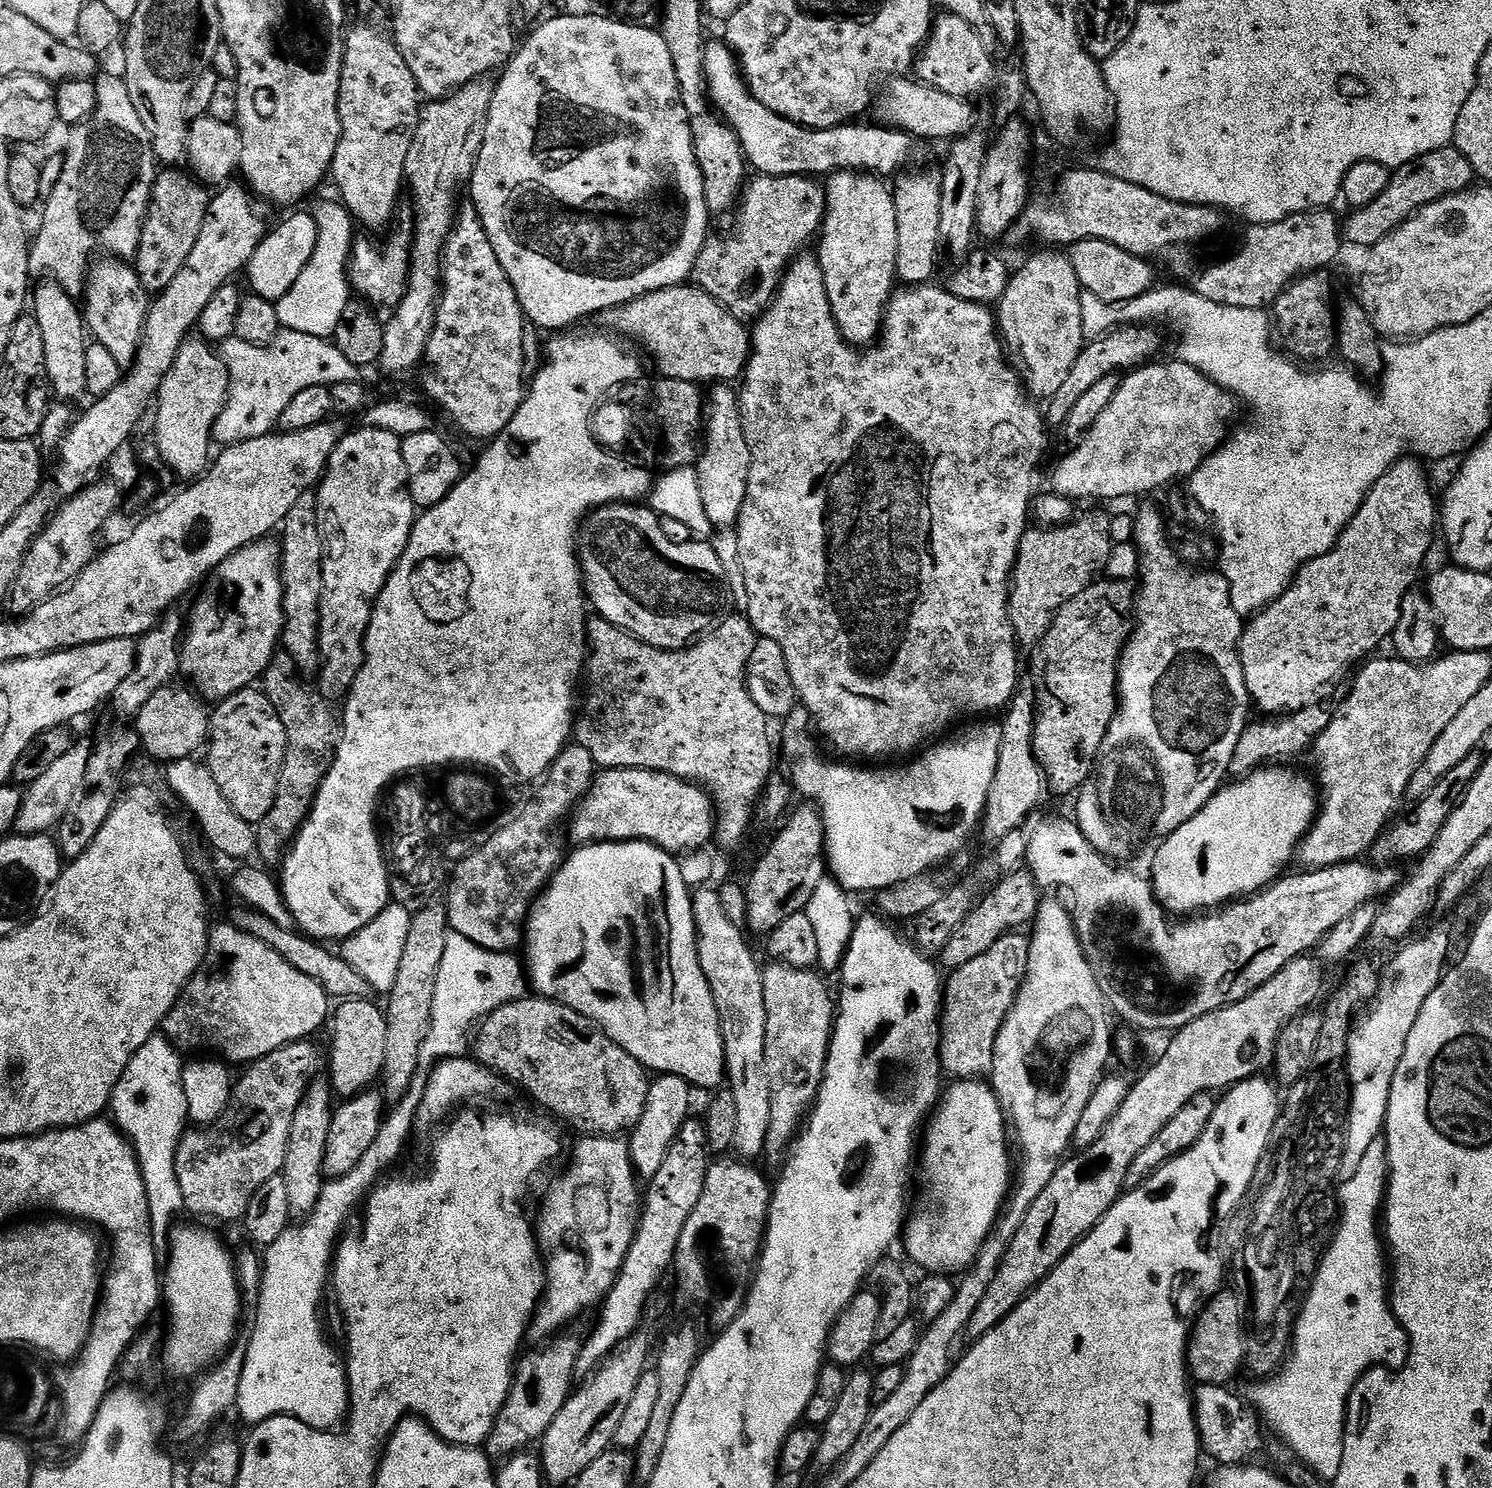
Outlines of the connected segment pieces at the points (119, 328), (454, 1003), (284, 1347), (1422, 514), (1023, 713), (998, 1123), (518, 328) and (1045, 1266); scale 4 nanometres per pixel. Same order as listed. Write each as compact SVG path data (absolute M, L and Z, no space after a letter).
M100 258L89 267L88 282L82 297L84 323L91 339L110 350L121 370L131 368L136 360L149 307L150 294L142 286L131 263L120 258Z
M449 931L446 948L442 953L442 964L438 966L438 978L434 982L434 1004L432 1021L426 1034L426 1042L422 1042L422 1054L418 1054L420 1072L427 1074L442 1060L453 1060L459 1056L467 1057L474 1044L474 1029L498 1006L506 1006L512 1000L522 1000L526 996L526 968L516 954L512 952L495 952L478 946L478 942L470 942L470 938L462 938L462 934Z
M423 1079L412 1081L408 1092L387 1109L374 1146L362 1154L358 1166L354 1166L350 1174L329 1179L322 1190L322 1198L318 1198L318 1206L314 1206L308 1218L290 1226L263 1249L260 1293L254 1300L256 1325L252 1328L252 1341L246 1344L245 1365L234 1407L248 1426L275 1416L301 1420L306 1426L325 1430L345 1423L349 1410L348 1370L337 1345L335 1348L324 1337L320 1303L324 1296L326 1300L330 1265L334 1249L345 1231L344 1223L351 1218L356 1203L358 1208L385 1175L383 1172L403 1154L412 1136L412 1127L418 1124L424 1086Z
M1402 458L1399 460L1390 471L1382 474L1382 478L1378 478L1378 482L1374 482L1374 486L1366 494L1358 514L1354 514L1351 522L1344 527L1344 532L1338 538L1335 546L1326 555L1314 558L1308 564L1303 564L1292 580L1292 585L1273 604L1255 613L1245 623L1244 633L1240 639L1240 661L1242 662L1242 670L1246 674L1246 686L1248 687L1248 693L1252 696L1252 703L1257 709L1260 707L1264 711L1261 713L1287 714L1289 712L1302 712L1311 709L1315 705L1312 703L1319 698L1320 691L1327 684L1334 683L1347 668L1353 667L1352 669L1355 669L1361 662L1367 661L1375 653L1372 651L1383 640L1385 643L1391 637L1392 631L1398 626L1402 602L1406 598L1406 594L1417 587L1416 579L1420 576L1420 567L1424 564L1424 555L1431 550L1432 539L1438 536L1437 497L1436 500L1432 497L1432 488L1428 485L1428 476L1424 473L1423 466L1416 460L1408 459Z
M1017 691L1012 703L1003 713L1004 720L1000 724L1002 730L1002 746L998 750L998 770L994 774L994 782L988 791L988 801L984 807L982 832L999 841L1004 835L1019 829L1023 820L1040 804L1046 793L1044 771L1040 768L1036 756L1032 753L1032 731L1036 721L1035 691Z
M980 1078L956 1080L953 1085L952 1089L949 1087L943 1093L940 1103L927 1121L926 1131L922 1136L924 1193L920 1196L916 1213L907 1217L906 1231L902 1236L902 1244L904 1240L909 1258L914 1263L921 1264L925 1268L923 1271L928 1274L955 1274L954 1272L963 1273L971 1269L980 1248L1000 1219L1014 1184L1014 1160L1013 1157L1012 1160L1008 1157L1010 1128L996 1091L991 1083Z
M465 206L465 208L461 207L456 218L456 226L452 230L452 235L448 238L448 245L444 247L440 307L436 309L436 325L432 331L428 349L424 352L424 360L426 364L429 364L428 373L424 376L424 392L442 411L444 411L445 418L448 419L462 435L469 436L472 440L490 442L498 434L502 434L502 430L506 430L506 426L510 426L514 414L518 414L518 410L522 406L526 395L526 377L523 370L525 325L526 317L522 306L518 302L518 294L514 290L510 278L506 278L506 270L502 270L502 262L498 262L498 254L494 254L494 246L490 246L490 238L482 226L480 215L476 212L475 208L471 206Z
M1308 954L1299 956L1286 962L1286 966L1282 966L1282 970L1278 970L1278 974L1270 978L1270 982L1258 986L1258 990L1254 990L1246 998L1210 1014L1202 1014L1202 1018L1194 1018L1194 1022L1184 1028L1175 1029L1173 1036L1176 1037L1165 1046L1164 1053L1157 1058L1156 1064L1149 1066L1148 1073L1140 1081L1137 1079L1133 1083L1130 1094L1126 1094L1126 1102L1118 1106L1118 1114L1110 1118L1100 1137L1089 1148L1072 1154L1076 1156L1069 1155L1061 1163L1054 1178L1050 1178L1046 1190L1042 1190L1042 1194L1034 1198L1030 1210L1026 1210L1026 1218L1022 1218L1022 1226L1018 1226L1018 1234L1014 1234L1004 1260L994 1274L994 1282L990 1282L990 1290L986 1290L986 1298L982 1298L974 1318L968 1323L969 1337L985 1336L990 1329L998 1326L998 1322L1005 1320L1052 1273L1054 1266L1058 1266L1058 1262L1062 1262L1062 1258L1070 1254L1074 1245L1087 1232L1094 1230L1094 1226L1098 1226L1101 1218L1116 1205L1125 1191L1124 1183L1126 1174L1130 1171L1130 1162L1138 1158L1138 1153L1156 1137L1158 1130L1164 1129L1166 1122L1170 1122L1170 1118L1174 1118L1174 1114L1178 1114L1178 1110L1182 1110L1182 1106L1186 1106L1186 1102L1190 1102L1194 1094L1212 1092L1216 1088L1227 1090L1234 1084L1261 1075L1265 1071L1263 1068L1273 1067L1276 1043L1282 1030L1294 1017L1309 1011L1320 995L1325 995L1323 970L1325 971L1319 959Z

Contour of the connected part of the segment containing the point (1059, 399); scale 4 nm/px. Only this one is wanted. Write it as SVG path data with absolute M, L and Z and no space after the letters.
M1125 326L1099 336L1097 340L1089 340L1084 345L1082 354L1078 354L1078 362L1070 369L1066 383L1059 388L1046 404L1046 424L1049 429L1063 429L1070 418L1070 410L1084 397L1086 390L1091 390L1102 378L1127 374L1135 369L1143 368L1145 364L1155 361L1160 352L1160 336L1152 326Z

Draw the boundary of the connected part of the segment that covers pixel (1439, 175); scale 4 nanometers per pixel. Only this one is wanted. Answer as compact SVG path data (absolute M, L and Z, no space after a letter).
M1455 146L1440 148L1437 152L1422 154L1417 160L1411 160L1401 168L1392 172L1392 180L1382 190L1379 198L1374 198L1370 206L1349 211L1342 224L1342 236L1356 248L1371 250L1382 238L1386 238L1398 226L1402 226L1416 212L1421 212L1426 206L1438 202L1447 196L1453 196L1459 192L1473 187L1474 173L1470 162L1459 152Z

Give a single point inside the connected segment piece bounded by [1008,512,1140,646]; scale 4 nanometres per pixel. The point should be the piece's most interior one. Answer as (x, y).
(1055, 563)

